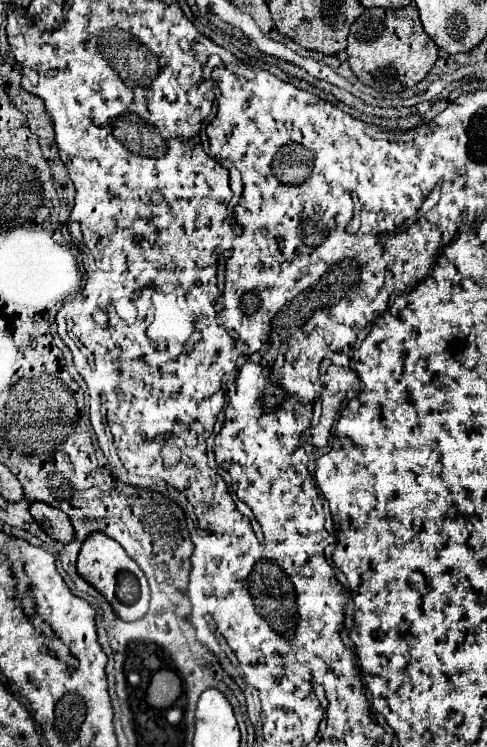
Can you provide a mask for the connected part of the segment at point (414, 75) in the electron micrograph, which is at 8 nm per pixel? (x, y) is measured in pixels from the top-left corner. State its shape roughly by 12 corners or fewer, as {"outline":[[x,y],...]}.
{"outline":[[415,6],[367,8],[347,36],[379,92],[421,82],[439,48]]}

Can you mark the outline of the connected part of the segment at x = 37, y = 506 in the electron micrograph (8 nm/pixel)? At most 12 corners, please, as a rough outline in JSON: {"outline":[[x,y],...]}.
{"outline":[[35,502],[31,514],[57,542],[75,540],[59,508]]}

